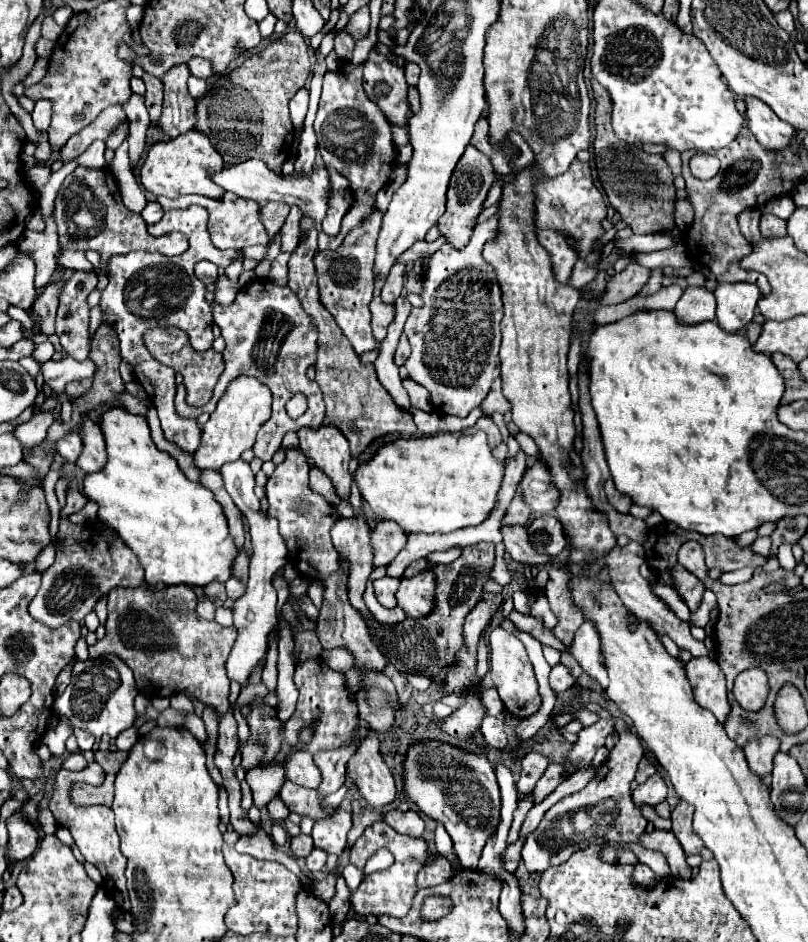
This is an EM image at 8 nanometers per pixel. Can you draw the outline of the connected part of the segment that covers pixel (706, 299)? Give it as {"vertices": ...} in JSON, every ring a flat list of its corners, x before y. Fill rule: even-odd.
{"vertices":[[687,287,675,305,677,321,697,325,715,319,715,297,705,287]]}

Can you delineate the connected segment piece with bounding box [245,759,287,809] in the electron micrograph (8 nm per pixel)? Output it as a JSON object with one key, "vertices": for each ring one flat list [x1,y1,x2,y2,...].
{"vertices":[[279,759,275,765,271,767,259,767,255,771,249,771,245,781,251,787,253,793,253,805,257,809,265,807,283,787,283,783,287,781,285,777,285,767,283,767,283,759]]}

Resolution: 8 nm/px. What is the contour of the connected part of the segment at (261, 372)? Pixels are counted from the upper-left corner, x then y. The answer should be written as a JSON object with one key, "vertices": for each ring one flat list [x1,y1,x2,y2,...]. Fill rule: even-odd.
{"vertices":[[253,279,249,285,245,285,237,293,235,301,229,307,215,305,213,321,219,325,223,339,227,343,223,351,225,371,215,385,213,399,203,407,189,407,185,403,185,387,179,385,177,395,175,395,175,411,179,417,187,417,187,419,197,419,201,413,213,413,219,397,225,393,227,385,235,377,251,375,259,379,273,393,273,413,271,413,271,419,261,425,257,433,257,441,253,445,253,453,261,461,271,461,275,451,281,447,281,441,287,431,297,433,301,427,317,429,321,427,321,421,325,417,323,393,319,385,307,377,307,369,317,361,317,327,313,325,313,319,303,311,297,295,289,287,279,287,271,283,269,279],[265,323,287,323,287,325,273,329,273,333,265,337],[295,393,307,395,307,401,309,401,309,409,299,419,291,419,285,411,285,403]]}

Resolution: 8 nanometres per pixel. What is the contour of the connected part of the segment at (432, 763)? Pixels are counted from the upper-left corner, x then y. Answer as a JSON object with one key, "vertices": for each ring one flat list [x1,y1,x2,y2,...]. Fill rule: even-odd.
{"vertices":[[437,741,413,745,405,759,405,793,421,813,445,825,463,869,477,869,481,851,501,821,501,795,489,759]]}

